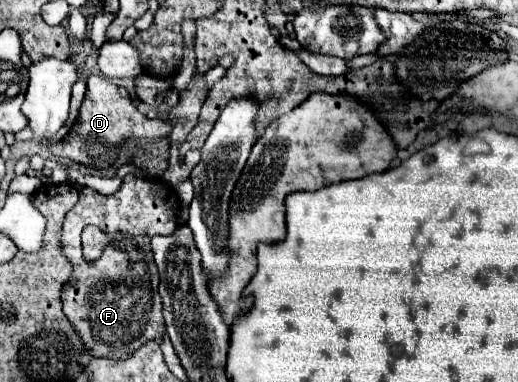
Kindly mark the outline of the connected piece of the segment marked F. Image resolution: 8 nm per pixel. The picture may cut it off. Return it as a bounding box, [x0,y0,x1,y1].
[61,175,179,359]

